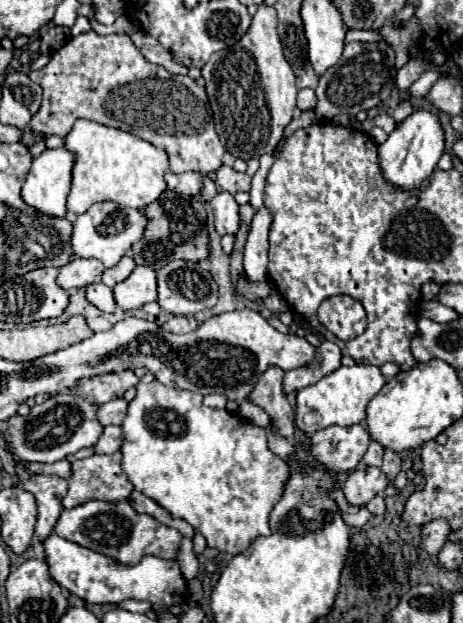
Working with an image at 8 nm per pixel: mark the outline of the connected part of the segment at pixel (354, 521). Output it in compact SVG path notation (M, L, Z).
M363 507L359 513L355 513L355 515L345 515L345 513L343 513L343 517L345 517L353 527L361 528L369 521L371 513L367 511L367 507Z

